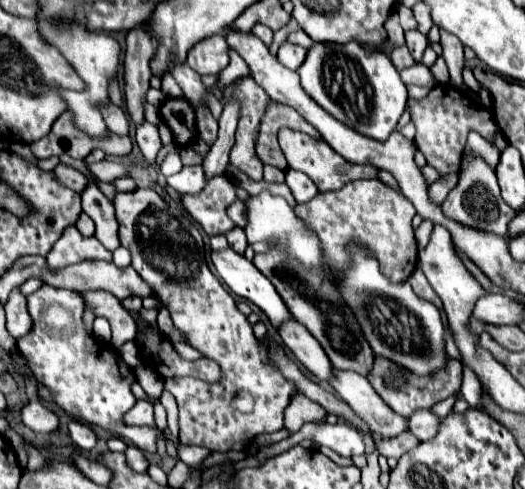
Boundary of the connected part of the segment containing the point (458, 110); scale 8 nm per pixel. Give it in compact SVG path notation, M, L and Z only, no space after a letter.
M438 85L434 87L423 99L409 99L407 101L407 109L411 113L411 121L415 123L417 127L417 135L415 135L415 145L417 149L425 155L427 163L431 167L435 167L439 171L439 175L447 175L447 173L457 173L457 167L459 167L459 161L461 161L461 155L463 155L463 149L467 145L467 133L471 129L479 131L483 137L489 137L497 131L495 127L495 121L493 121L493 115L489 109L479 109L479 105L473 101L471 95L463 95L459 89L455 87L447 87Z

